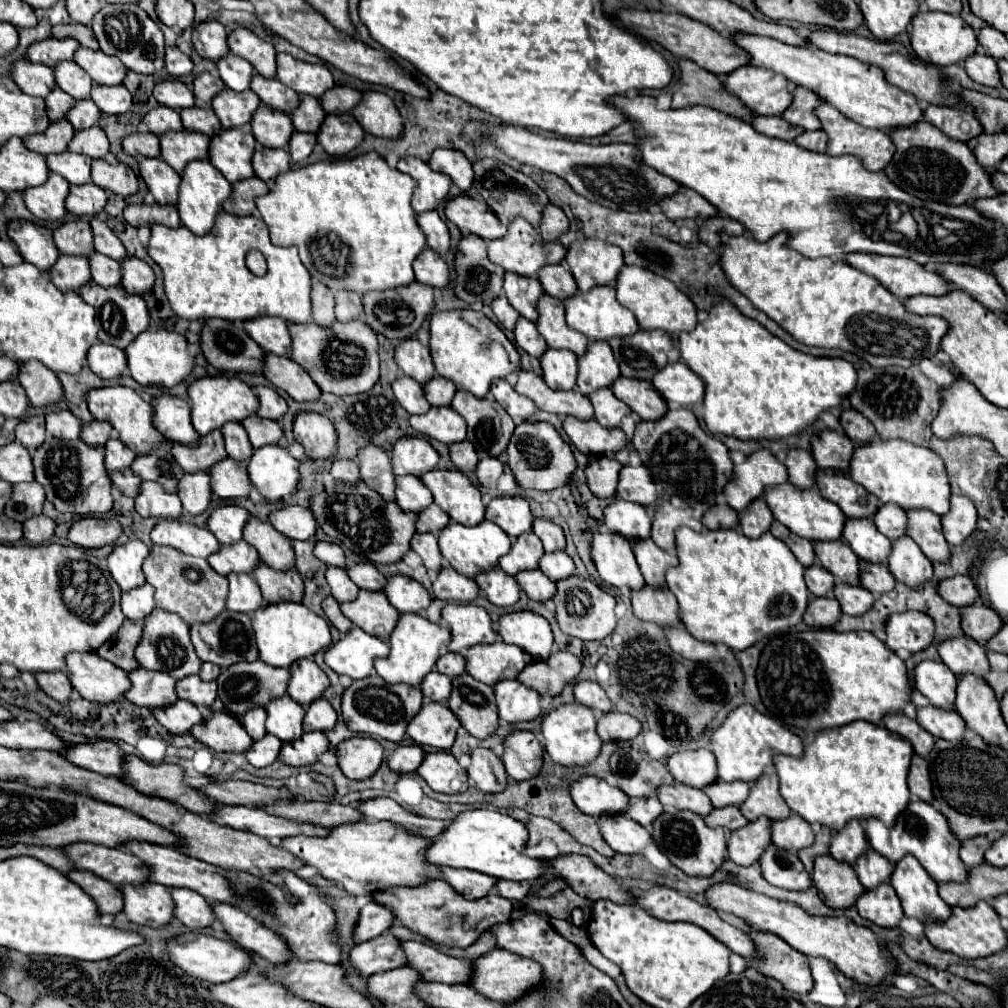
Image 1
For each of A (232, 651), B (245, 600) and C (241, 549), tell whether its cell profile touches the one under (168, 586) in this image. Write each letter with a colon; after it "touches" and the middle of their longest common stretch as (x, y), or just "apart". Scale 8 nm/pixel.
A: touches (208, 620)
B: touches (227, 591)
C: touches (213, 569)

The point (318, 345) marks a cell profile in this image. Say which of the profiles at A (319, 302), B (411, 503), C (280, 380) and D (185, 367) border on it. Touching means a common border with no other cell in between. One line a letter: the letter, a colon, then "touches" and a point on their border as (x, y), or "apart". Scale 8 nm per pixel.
A: touches (321, 324)
B: apart
C: touches (306, 372)
D: apart

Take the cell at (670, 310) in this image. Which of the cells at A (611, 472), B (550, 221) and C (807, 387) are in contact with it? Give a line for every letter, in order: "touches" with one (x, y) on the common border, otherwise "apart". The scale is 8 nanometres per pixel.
A: apart
B: apart
C: touches (689, 330)

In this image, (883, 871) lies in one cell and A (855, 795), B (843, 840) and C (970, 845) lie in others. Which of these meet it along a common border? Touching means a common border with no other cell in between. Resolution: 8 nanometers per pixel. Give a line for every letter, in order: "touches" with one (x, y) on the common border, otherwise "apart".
A: apart
B: touches (860, 854)
C: apart

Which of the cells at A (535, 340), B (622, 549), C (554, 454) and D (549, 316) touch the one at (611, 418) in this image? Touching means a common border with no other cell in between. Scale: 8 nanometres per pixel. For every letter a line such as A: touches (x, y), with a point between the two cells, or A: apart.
A: apart
B: apart
C: apart
D: apart

